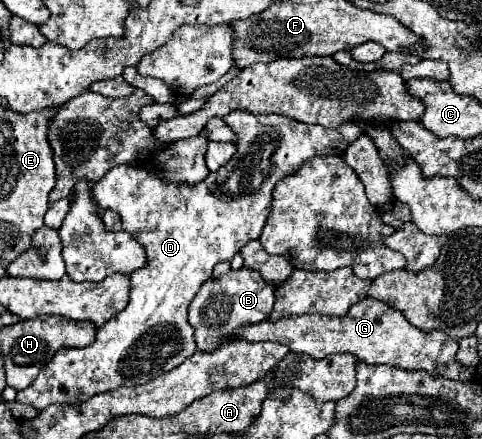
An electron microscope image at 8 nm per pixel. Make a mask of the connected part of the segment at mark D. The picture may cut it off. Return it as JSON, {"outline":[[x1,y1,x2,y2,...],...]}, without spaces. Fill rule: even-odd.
{"outline":[[236,110,224,118,228,126,238,134,236,154,232,160,216,172,210,172,206,180,188,186,166,182,146,168,138,166,114,166,104,174,102,180,92,188,92,196,102,210,114,210,122,216,122,226,128,234,132,234,146,250,146,266,136,270,130,276,130,302,128,306,110,318,96,332,96,340,86,348,62,348,58,350,40,370,36,380,18,392,16,400,28,404,36,410,46,408,50,404,72,404,74,400,88,400,100,392,116,390,120,386,138,386,154,380,156,376,180,366,186,358,190,358,198,348,194,342,194,328,188,322,188,306,200,286,212,276,212,268,222,260,232,260,240,248,256,240,262,234,264,222,268,218,272,190,278,180,296,172,308,158,314,156,342,156,348,144,352,144,364,130,356,122,344,122,338,130,328,130,324,126,304,126,302,122,294,122,292,118,278,114,246,114]]}

